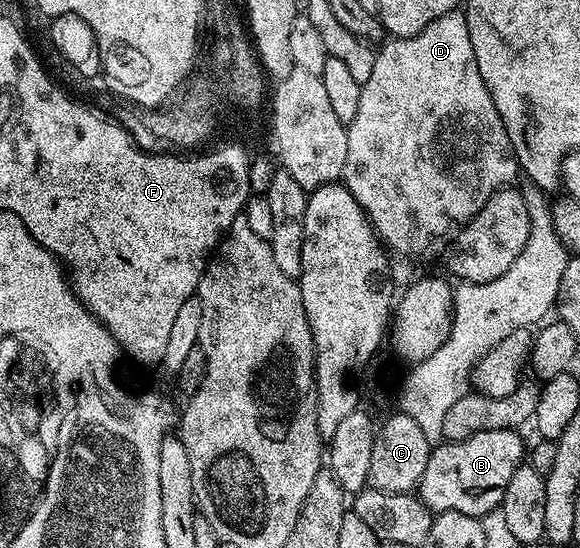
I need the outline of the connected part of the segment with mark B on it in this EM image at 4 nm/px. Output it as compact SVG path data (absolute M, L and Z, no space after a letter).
M511 428L487 430L466 440L442 442L430 451L427 470L419 485L419 499L433 514L439 512L458 512L482 518L489 512L496 512L503 502L503 494L507 490L507 482L511 482L511 474L521 467L527 456L527 444L521 441L520 431Z

